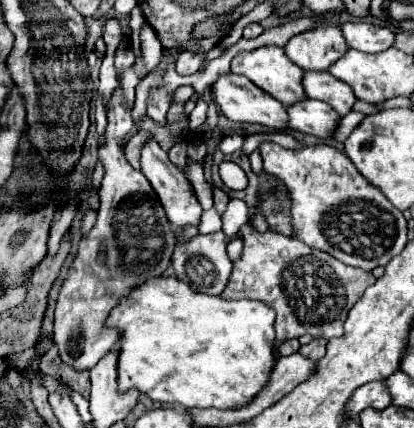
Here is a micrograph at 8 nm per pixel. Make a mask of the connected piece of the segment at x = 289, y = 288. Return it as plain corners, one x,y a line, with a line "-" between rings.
251,225
239,229
245,243
241,259
235,263
223,299
259,299
275,309
277,341
297,339
305,333
313,337
341,337
349,309
361,299
375,277
363,269
349,267
325,251
311,249
299,239
275,231
257,233

